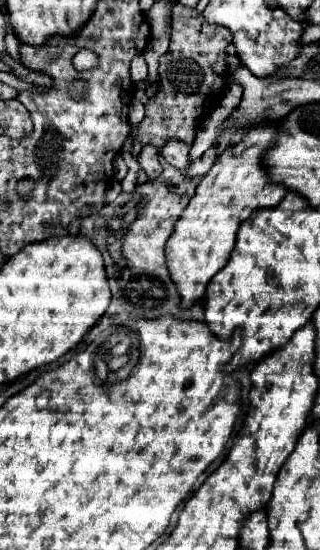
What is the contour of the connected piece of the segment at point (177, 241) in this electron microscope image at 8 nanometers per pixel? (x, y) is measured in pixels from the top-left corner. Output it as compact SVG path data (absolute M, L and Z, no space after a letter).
M272 122L248 130L240 144L228 148L216 160L176 222L176 228L166 244L166 264L182 300L180 306L190 308L204 298L206 284L218 270L224 268L232 254L240 224L248 220L254 210L272 208L284 198L286 188L282 184L272 184L260 164L260 154L268 144L272 146L278 134L280 130Z

